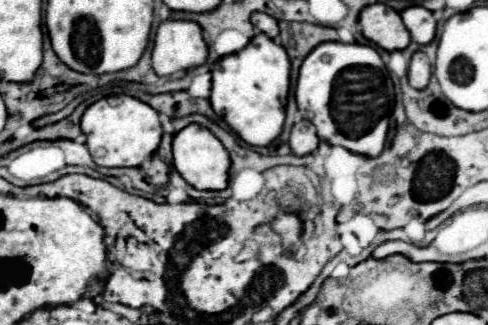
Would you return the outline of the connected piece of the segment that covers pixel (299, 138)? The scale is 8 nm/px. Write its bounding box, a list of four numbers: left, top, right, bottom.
[290,120,320,156]

